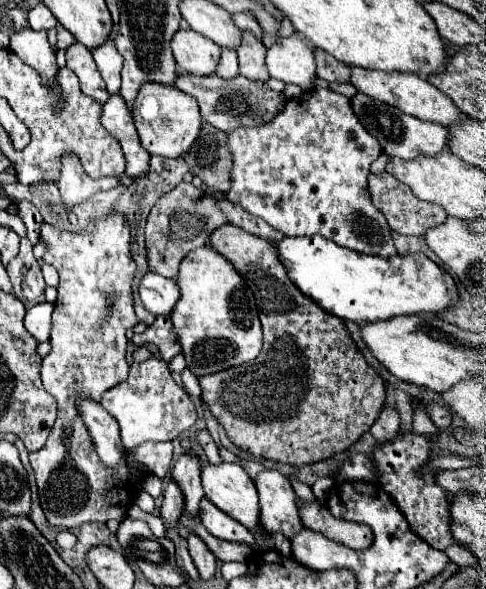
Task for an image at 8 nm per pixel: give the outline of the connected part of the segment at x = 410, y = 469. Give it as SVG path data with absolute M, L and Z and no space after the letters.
M415 433L407 435L397 435L393 441L383 443L383 447L375 449L373 459L381 471L379 483L387 493L393 497L395 505L401 509L405 519L409 521L411 529L423 537L431 547L435 549L445 549L447 545L453 545L453 537L449 531L449 513L447 513L447 495L443 489L439 489L431 481L431 473L419 475L419 469L427 463L429 449L427 449L427 439Z

